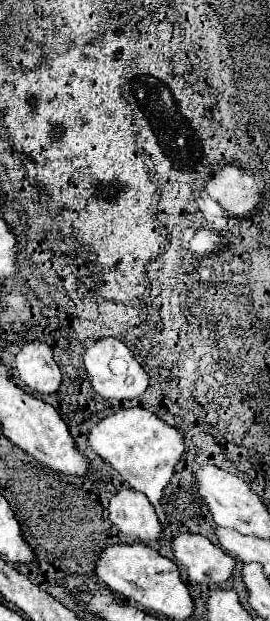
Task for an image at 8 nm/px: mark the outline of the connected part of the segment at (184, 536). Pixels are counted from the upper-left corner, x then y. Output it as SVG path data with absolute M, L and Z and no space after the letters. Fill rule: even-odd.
M180 533L178 537L172 539L172 551L176 557L176 563L186 569L188 581L198 583L198 585L224 585L232 577L234 569L234 559L224 553L220 547L216 547L210 539L194 533Z

